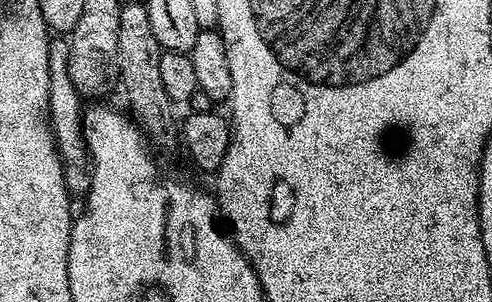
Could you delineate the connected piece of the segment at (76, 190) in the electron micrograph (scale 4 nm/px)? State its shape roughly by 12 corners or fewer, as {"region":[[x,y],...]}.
{"region":[[70,43],[49,52],[52,136],[72,199],[91,189],[81,97],[69,78]]}

